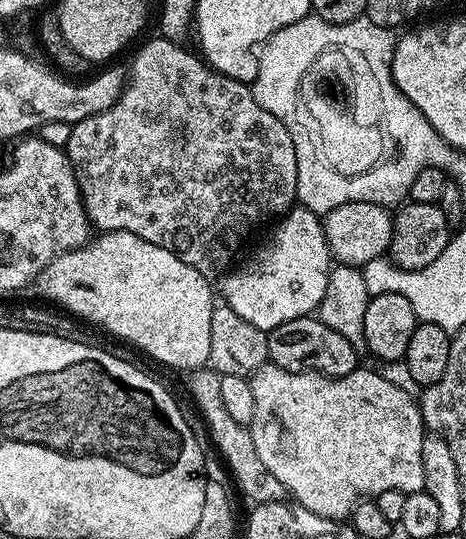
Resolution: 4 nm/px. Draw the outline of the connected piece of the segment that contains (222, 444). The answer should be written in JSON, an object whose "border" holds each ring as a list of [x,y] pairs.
{"border":[[[204,367],[190,374],[189,392],[194,400],[196,409],[203,414],[203,422],[207,424],[210,444],[220,458],[228,461],[235,485],[251,500],[251,503],[279,501],[284,498],[283,484],[269,472],[265,463],[261,463],[261,455],[257,455],[257,447],[253,447],[253,435],[250,428],[236,423],[225,412],[225,402],[221,399],[221,376],[210,367]]]}

